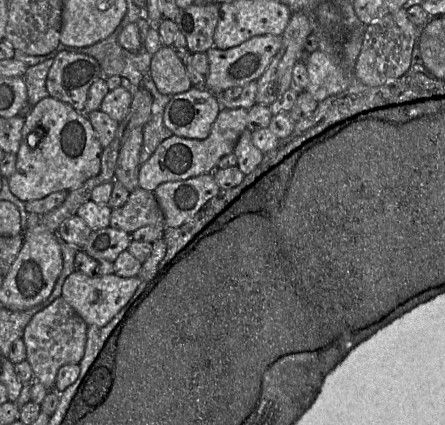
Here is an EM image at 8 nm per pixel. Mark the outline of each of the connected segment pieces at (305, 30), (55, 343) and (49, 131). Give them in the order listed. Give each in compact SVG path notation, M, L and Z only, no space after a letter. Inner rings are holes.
M301 12L291 14L290 21L281 35L281 47L271 63L257 80L256 104L270 106L292 87L292 71L302 61L303 49L311 26Z
M56 298L50 305L37 312L25 327L23 341L26 361L33 371L33 382L41 383L47 391L55 389L58 370L68 364L79 364L87 340L88 325L63 299Z
M50 96L23 114L25 123L16 154L16 170L9 178L10 191L19 200L25 203L40 200L54 192L71 191L99 173L104 148L85 114ZM38 127L44 130L41 138L35 134Z

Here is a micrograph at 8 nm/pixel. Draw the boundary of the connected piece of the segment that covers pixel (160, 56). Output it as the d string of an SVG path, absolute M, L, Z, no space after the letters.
M162 46L152 56L150 73L156 88L164 95L174 96L193 87L185 65L178 58L173 47Z

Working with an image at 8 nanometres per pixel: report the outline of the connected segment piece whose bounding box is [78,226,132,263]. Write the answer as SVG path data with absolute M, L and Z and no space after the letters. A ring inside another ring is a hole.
M110 226L92 231L82 249L96 260L114 262L118 255L126 251L131 239L131 234L117 230Z

